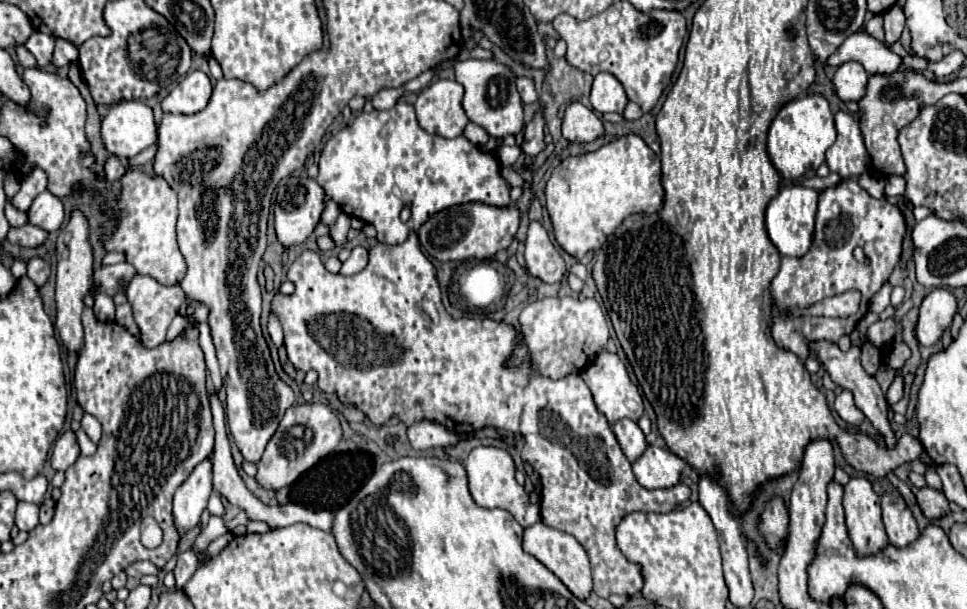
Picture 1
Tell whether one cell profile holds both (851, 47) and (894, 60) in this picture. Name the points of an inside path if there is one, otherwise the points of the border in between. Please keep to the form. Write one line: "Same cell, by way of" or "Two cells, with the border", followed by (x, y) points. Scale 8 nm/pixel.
Same cell, by way of (871, 55)

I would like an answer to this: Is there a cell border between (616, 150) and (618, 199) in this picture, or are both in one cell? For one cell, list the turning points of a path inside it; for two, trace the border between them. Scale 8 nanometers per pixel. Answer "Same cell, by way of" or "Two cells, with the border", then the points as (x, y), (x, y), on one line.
Same cell, by way of (616, 175)

